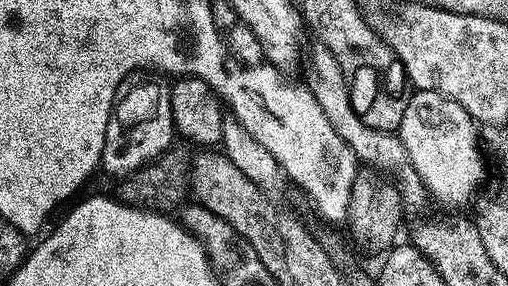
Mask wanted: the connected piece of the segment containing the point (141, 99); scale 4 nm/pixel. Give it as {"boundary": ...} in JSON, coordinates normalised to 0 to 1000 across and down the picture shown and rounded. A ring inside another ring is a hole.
{"boundary":[[[278,280],[252,308],[224,360],[222,399],[215,413],[211,476],[199,535],[199,587],[224,626],[236,629],[262,608],[272,587],[319,549],[344,483],[341,409],[337,406],[335,297],[317,280]]]}

